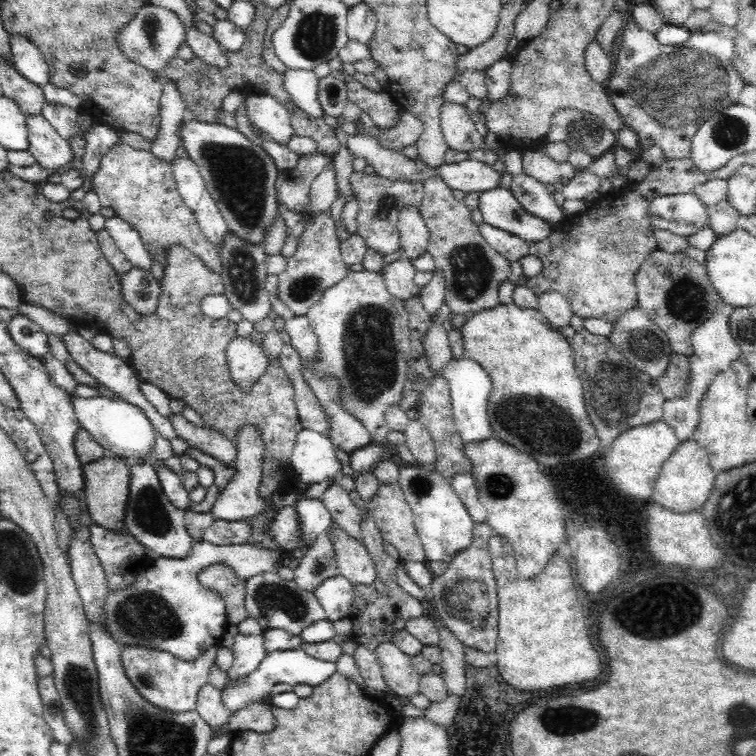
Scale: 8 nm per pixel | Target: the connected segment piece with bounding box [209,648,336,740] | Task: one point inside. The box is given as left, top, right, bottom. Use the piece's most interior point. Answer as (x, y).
(292, 667)

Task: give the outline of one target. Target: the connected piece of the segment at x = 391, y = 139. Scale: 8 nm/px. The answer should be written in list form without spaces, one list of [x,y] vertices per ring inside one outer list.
[[[402,109],[396,116],[396,125],[386,129],[384,138],[379,143],[384,148],[402,152],[404,146],[416,144],[423,132],[424,123],[413,112]]]

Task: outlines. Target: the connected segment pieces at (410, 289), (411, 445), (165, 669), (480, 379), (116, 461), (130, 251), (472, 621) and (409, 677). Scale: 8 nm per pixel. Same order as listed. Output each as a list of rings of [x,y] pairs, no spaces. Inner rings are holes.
[[[398,258],[384,266],[381,273],[390,294],[404,301],[419,294],[420,288],[414,283],[416,271],[408,258]]]
[[[418,419],[408,423],[403,430],[405,442],[409,452],[414,456],[417,466],[436,463],[437,457],[431,434]]]
[[[124,644],[121,647],[121,661],[126,676],[133,682],[136,690],[152,704],[170,712],[194,710],[194,702],[198,691],[208,687],[210,668],[215,666],[219,645],[214,644],[194,660],[180,660],[165,650],[154,650],[149,646]]]
[[[463,354],[458,359],[453,356],[448,363],[442,366],[442,372],[439,374],[449,383],[455,425],[463,443],[466,445],[468,442],[490,438],[492,436],[492,427],[488,414],[488,401],[490,390],[492,390],[492,380],[486,374],[486,370],[476,363],[474,359],[470,359],[466,354]]]
[[[105,453],[100,459],[82,465],[82,503],[88,518],[101,527],[110,530],[120,530],[124,528],[124,510],[126,510],[126,500],[128,498],[128,488],[130,484],[131,462],[120,457],[114,457]]]
[[[116,215],[105,219],[104,225],[108,234],[114,239],[118,250],[126,257],[126,260],[134,268],[138,268],[144,273],[150,273],[152,258],[150,258],[149,252],[142,243],[138,232],[128,222]]]
[[[478,522],[473,528],[473,544],[460,551],[449,563],[442,576],[431,582],[434,597],[432,609],[440,616],[443,625],[465,646],[484,652],[494,652],[499,634],[499,602],[493,574],[488,540],[494,530],[486,522]]]
[[[391,640],[378,644],[374,653],[388,690],[406,698],[419,692],[421,674],[410,655],[404,654]]]

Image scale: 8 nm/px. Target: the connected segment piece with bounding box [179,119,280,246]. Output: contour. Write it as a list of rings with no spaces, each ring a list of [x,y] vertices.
[[[184,119],[179,135],[188,156],[200,171],[206,191],[226,221],[228,232],[250,245],[262,246],[267,229],[280,216],[277,195],[280,171],[274,159],[261,144],[252,141],[237,128],[222,124]]]

